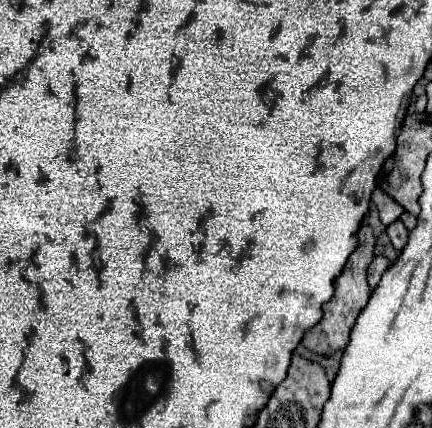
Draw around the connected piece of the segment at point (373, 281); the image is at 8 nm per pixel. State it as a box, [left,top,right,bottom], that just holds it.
[368,257,392,289]

